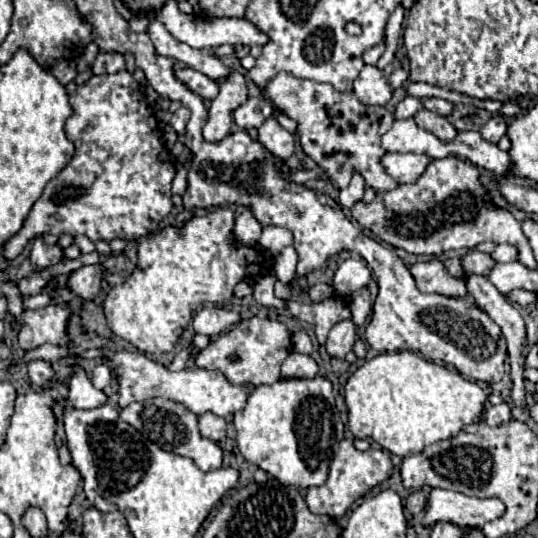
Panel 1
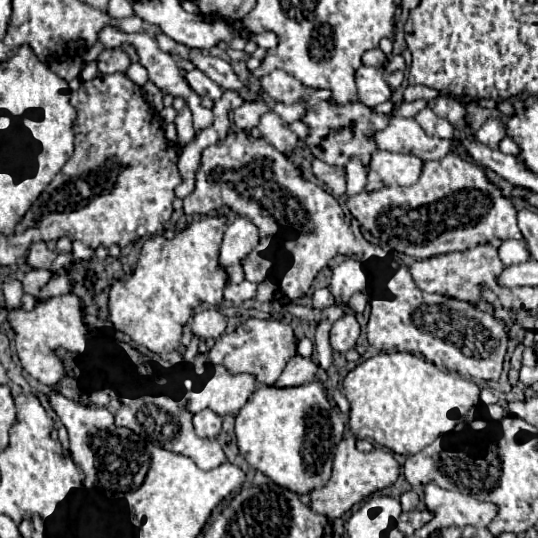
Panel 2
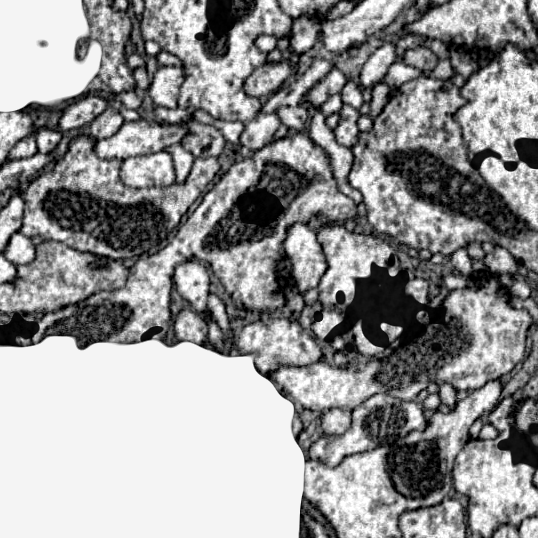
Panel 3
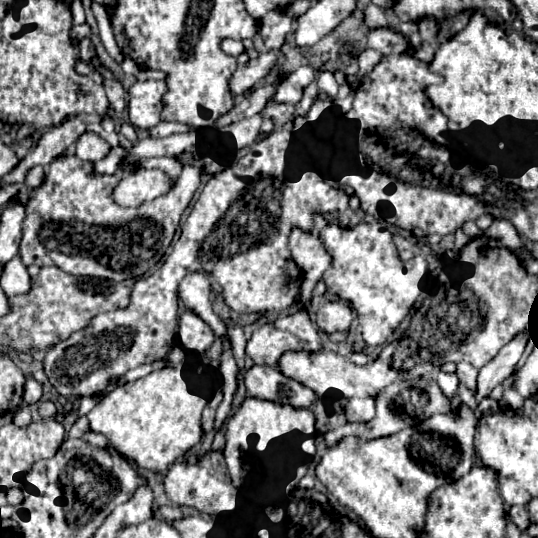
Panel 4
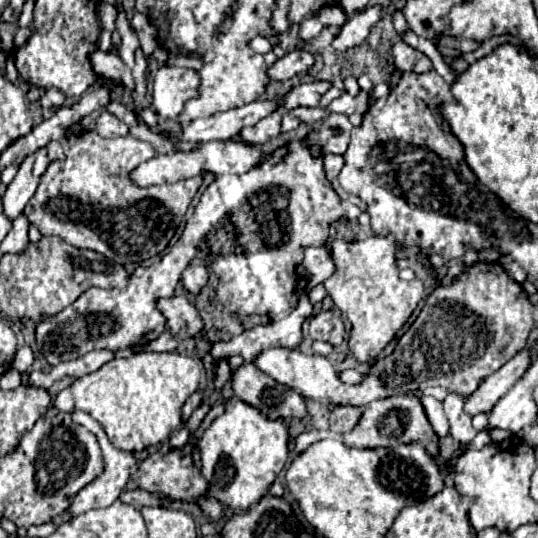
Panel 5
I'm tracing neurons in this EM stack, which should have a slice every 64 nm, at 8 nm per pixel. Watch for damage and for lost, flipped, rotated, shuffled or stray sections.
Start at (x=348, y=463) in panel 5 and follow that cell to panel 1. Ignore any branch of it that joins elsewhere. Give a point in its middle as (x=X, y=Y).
(x=166, y=497)

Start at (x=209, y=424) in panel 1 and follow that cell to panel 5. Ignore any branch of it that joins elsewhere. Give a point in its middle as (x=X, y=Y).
(x=342, y=418)

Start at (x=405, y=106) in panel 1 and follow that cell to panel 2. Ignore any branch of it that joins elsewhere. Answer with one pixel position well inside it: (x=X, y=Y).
(x=406, y=110)

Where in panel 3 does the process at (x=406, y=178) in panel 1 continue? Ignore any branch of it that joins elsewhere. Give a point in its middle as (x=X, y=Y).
(x=156, y=170)

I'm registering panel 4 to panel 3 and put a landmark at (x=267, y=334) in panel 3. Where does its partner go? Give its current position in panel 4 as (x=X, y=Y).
(x=276, y=334)

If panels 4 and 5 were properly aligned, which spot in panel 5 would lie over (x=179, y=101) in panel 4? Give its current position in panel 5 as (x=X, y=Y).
(x=202, y=91)

